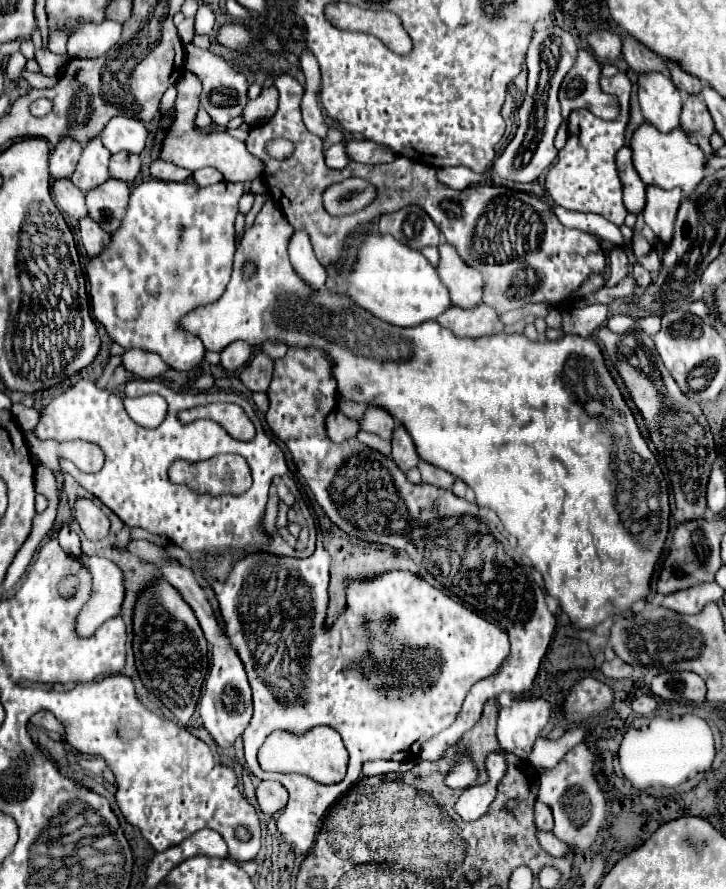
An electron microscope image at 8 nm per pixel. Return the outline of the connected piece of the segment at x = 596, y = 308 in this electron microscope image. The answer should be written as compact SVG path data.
M593 304L585 308L571 308L563 312L563 332L565 334L579 334L579 336L593 336L595 330L607 320L607 306Z

